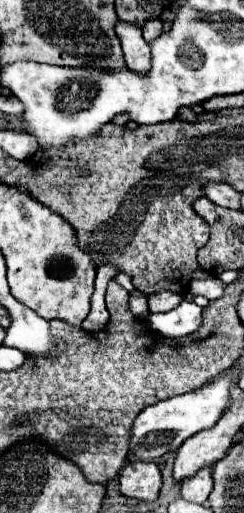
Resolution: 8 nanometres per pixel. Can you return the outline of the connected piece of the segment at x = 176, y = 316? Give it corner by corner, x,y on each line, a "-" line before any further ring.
184,300
177,308
166,313
154,313
148,317
152,331
160,337
184,337
192,335
202,325
202,308

